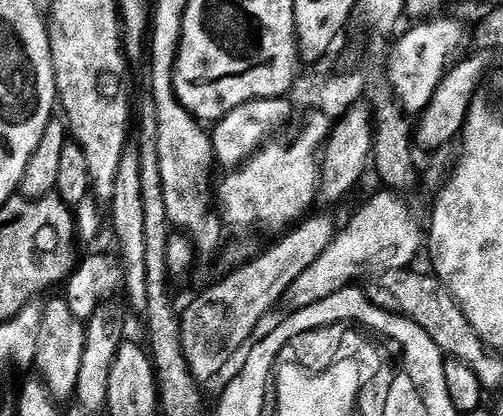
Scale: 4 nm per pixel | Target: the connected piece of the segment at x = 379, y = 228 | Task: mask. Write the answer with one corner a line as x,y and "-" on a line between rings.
381,190
370,204
364,205
356,214
356,220
344,233
335,237
329,249
318,258
308,270
302,273
282,297
278,306
280,314
292,316
298,310
324,301
331,294
360,282
364,272
371,268
407,269
417,262
416,255
423,253
426,246
421,244
416,232
408,232
408,208
404,208
403,195
391,190

